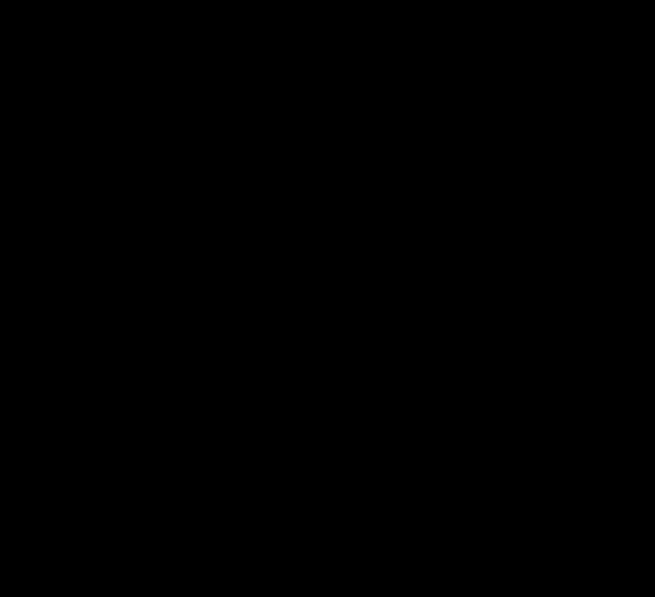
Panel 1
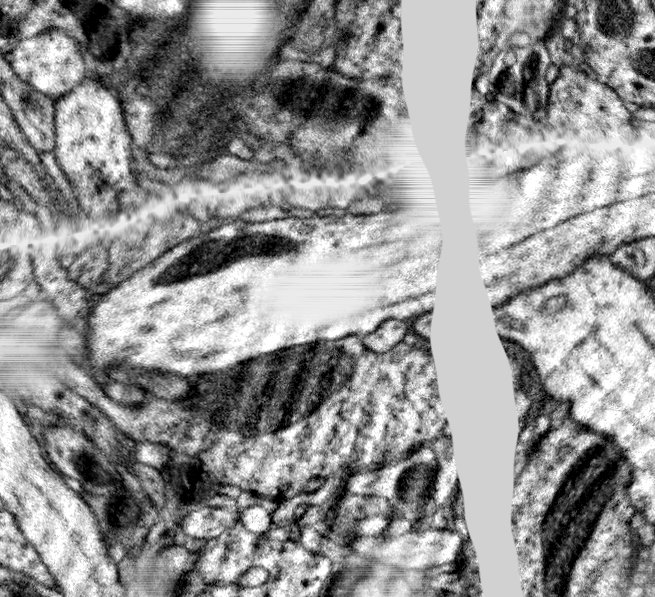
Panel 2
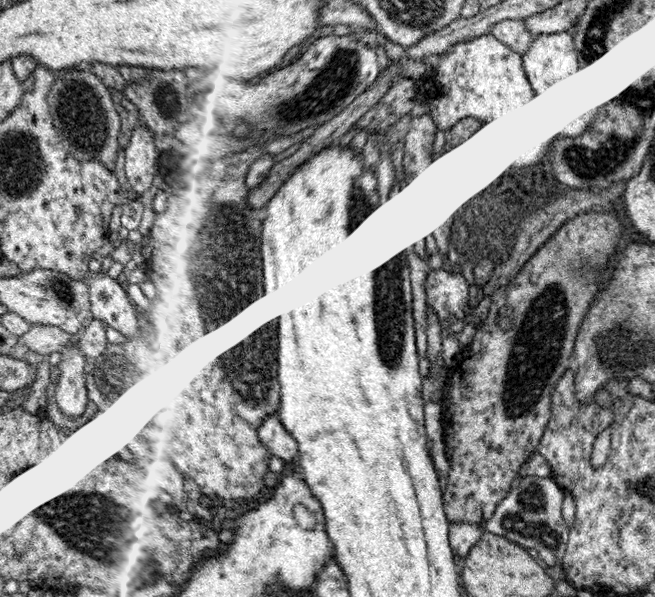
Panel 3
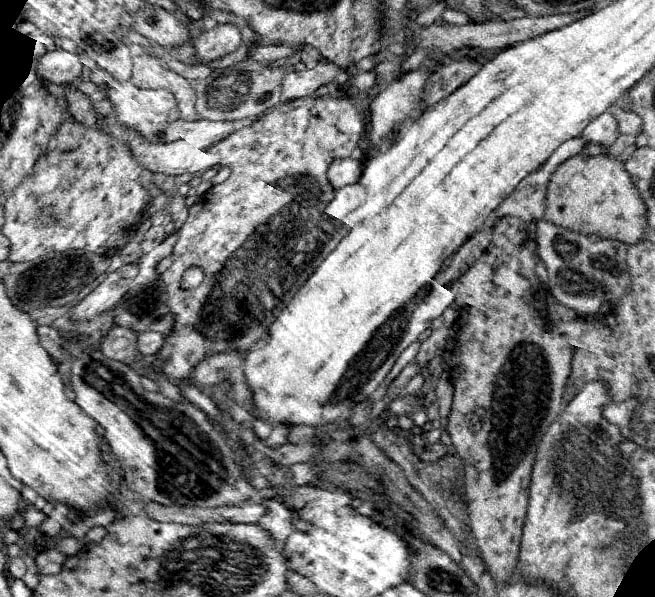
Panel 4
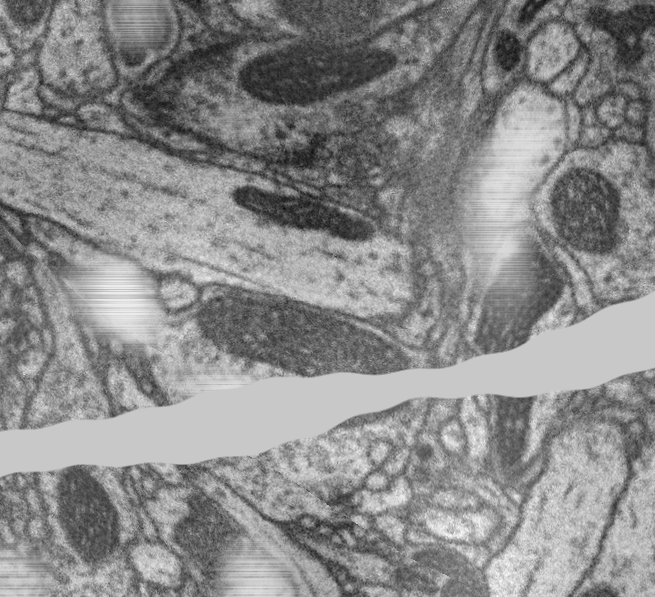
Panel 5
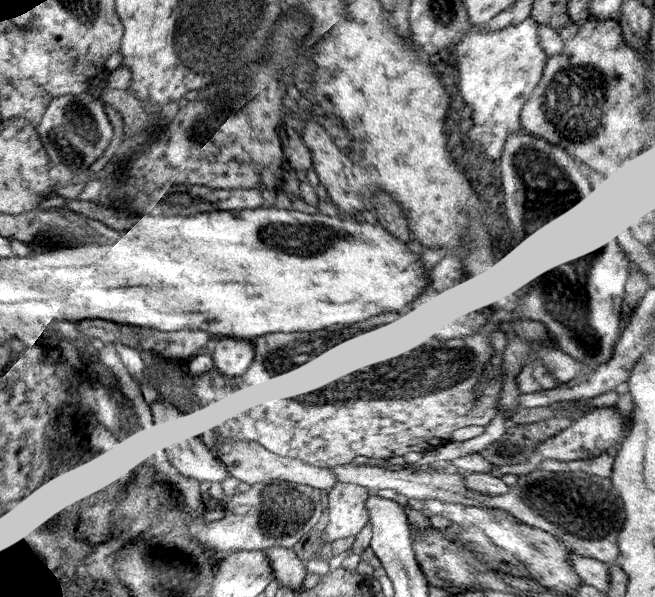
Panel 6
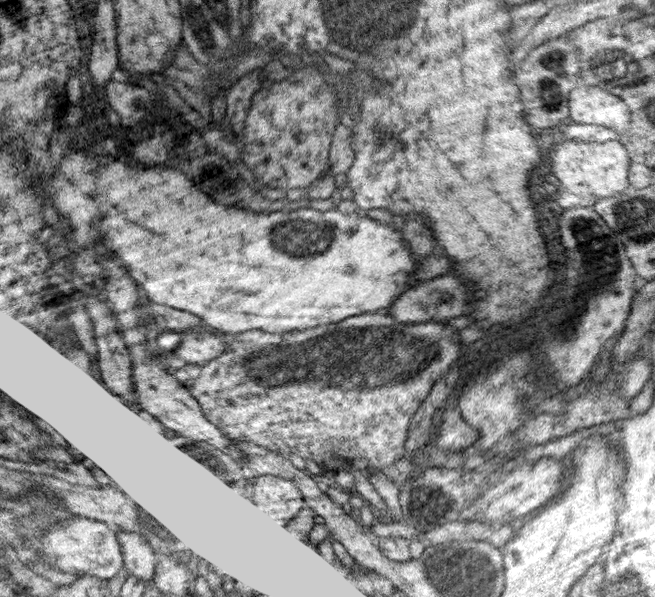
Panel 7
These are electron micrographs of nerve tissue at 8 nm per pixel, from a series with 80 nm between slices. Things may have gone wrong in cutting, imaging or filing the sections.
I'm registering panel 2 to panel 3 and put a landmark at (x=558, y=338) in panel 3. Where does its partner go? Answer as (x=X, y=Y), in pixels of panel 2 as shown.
(x=309, y=78)

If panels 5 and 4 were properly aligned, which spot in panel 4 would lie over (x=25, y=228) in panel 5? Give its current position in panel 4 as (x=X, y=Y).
(x=465, y=62)

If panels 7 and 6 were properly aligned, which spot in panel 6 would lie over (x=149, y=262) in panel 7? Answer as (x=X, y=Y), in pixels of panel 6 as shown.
(x=143, y=297)

